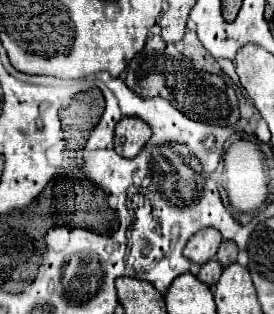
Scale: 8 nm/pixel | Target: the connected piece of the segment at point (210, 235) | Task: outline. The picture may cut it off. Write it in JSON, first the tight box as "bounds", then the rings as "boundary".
{"bounds":[183,227,223,265],"boundary":[[[213,227],[201,229],[201,231],[197,231],[197,235],[193,235],[189,239],[189,243],[183,249],[183,255],[193,263],[203,265],[215,257],[221,241],[223,239],[221,239],[221,233],[217,229],[213,229]]]}

